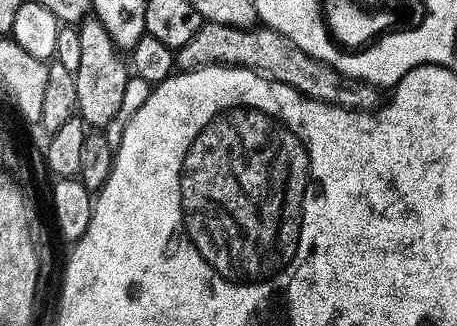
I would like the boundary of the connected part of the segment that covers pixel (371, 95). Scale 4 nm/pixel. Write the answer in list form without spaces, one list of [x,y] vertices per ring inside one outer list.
[[[201,22],[198,33],[186,41],[186,45],[175,48],[174,67],[176,71],[197,71],[200,67],[241,67],[253,71],[255,75],[266,77],[275,83],[290,85],[307,99],[319,103],[329,103],[335,107],[345,107],[348,111],[375,111],[381,106],[381,92],[361,79],[351,79],[330,65],[302,53],[290,37],[282,37],[274,29],[257,25],[255,27],[235,27],[221,23]]]

